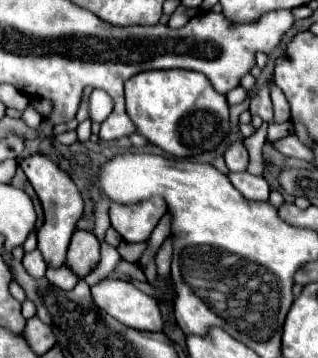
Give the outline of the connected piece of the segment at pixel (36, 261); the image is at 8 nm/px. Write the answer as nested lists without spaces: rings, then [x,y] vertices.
[[[38,250],[26,252],[24,258],[22,258],[22,264],[30,272],[30,276],[34,276],[34,278],[42,278],[44,272],[46,272],[46,268],[48,268],[46,262],[44,262],[44,258],[42,258],[42,254]]]

